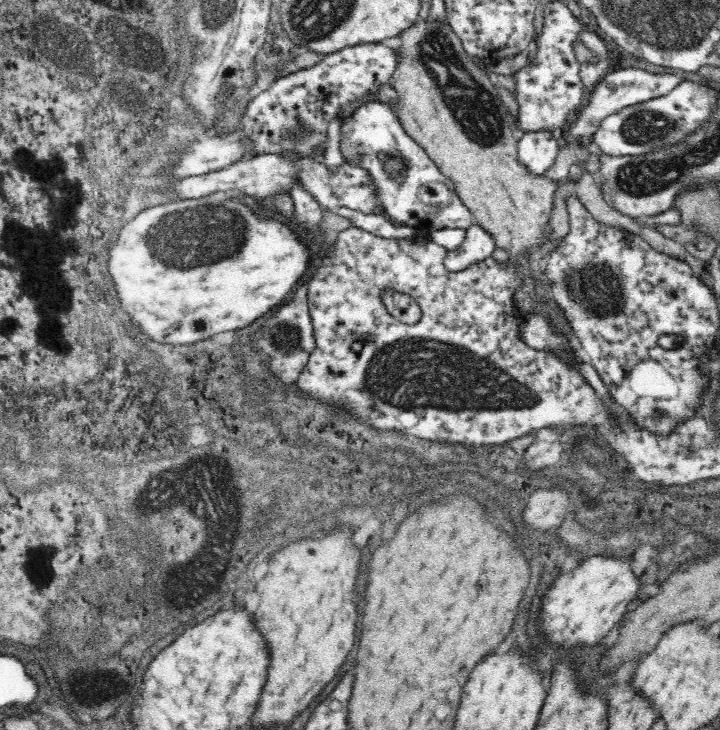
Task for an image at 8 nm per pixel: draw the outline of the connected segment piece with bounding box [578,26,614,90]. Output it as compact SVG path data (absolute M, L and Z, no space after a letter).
M586 26L586 30L582 30L578 34L578 40L596 56L594 62L588 62L588 64L580 64L580 78L584 82L584 86L588 86L590 90L598 86L598 80L604 76L608 76L608 68L614 64L614 54L610 50L610 46L598 38L598 34Z

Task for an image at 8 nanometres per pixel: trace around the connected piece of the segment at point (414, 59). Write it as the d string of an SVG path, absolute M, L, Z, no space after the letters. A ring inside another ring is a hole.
M424 20L422 24L414 24L414 26L408 28L406 32L402 32L400 38L402 38L402 42L404 42L404 46L402 46L400 50L396 50L396 54L400 54L400 60L402 60L402 62L400 62L396 74L394 74L394 78L392 78L390 82L392 82L392 86L396 88L396 92L400 94L398 118L400 118L402 126L406 128L408 136L410 136L414 142L418 142L418 144L426 150L426 154L428 154L430 160L440 168L440 172L442 172L446 178L452 180L452 184L454 184L454 188L456 188L456 192L458 192L462 204L464 204L466 210L474 216L476 224L478 224L488 236L492 236L496 248L506 250L508 256L510 256L510 260L512 260L516 266L518 266L518 260L520 260L520 258L530 260L530 256L534 256L536 252L540 252L540 248L548 242L548 232L550 232L548 222L550 222L550 218L552 218L552 214L554 214L554 208L556 208L556 204L554 204L554 202L556 202L556 190L558 190L560 186L564 186L564 184L576 184L576 178L570 178L570 176L568 176L568 178L564 178L564 180L550 180L550 178L546 178L544 174L534 174L532 170L528 170L528 166L524 166L524 164L520 162L520 156L518 156L518 140L520 140L520 138L518 138L518 134L514 132L514 122L512 122L512 118L510 118L506 106L502 104L502 96L500 96L500 92L498 92L498 88L496 88L494 76L492 76L490 72L478 70L478 68L470 62L470 56L468 56L468 52L464 50L462 40L452 32L452 26L450 26L448 22Z

